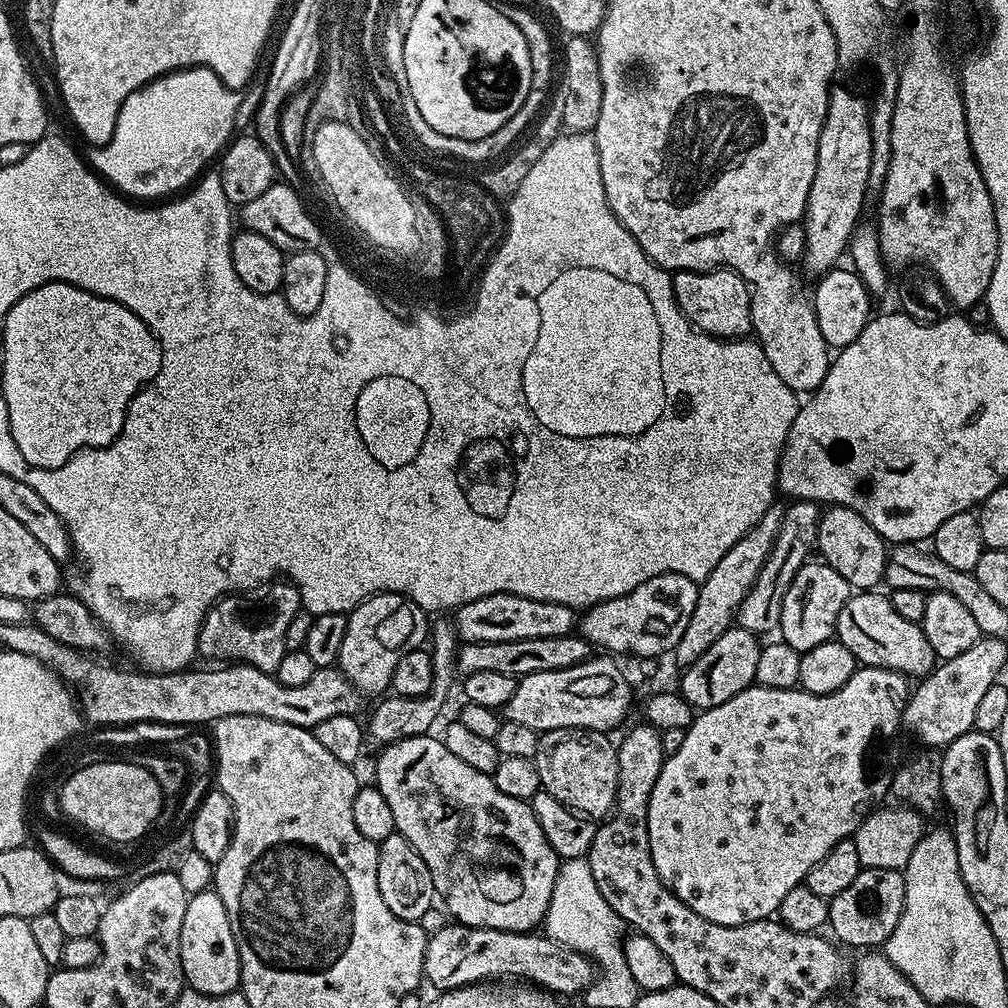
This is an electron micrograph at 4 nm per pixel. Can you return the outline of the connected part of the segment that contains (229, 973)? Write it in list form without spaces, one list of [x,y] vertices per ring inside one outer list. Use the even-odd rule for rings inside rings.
[[[214,890],[189,896],[186,914],[182,918],[180,957],[184,971],[184,983],[191,991],[207,996],[221,996],[237,991],[240,987],[240,959],[234,930],[230,930],[230,918],[222,898]]]

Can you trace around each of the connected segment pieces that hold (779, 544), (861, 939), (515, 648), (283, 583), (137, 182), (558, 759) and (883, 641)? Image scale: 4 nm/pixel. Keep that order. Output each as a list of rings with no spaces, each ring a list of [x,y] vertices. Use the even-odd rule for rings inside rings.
[[[792,500],[784,509],[782,530],[778,530],[778,538],[746,598],[742,602],[738,613],[738,620],[744,626],[757,626],[772,612],[772,620],[779,622],[782,618],[782,598],[786,590],[790,590],[790,582],[794,582],[794,574],[803,564],[809,563],[816,546],[816,535],[822,515],[821,505],[815,500]]]
[[[861,868],[858,878],[854,878],[854,882],[850,882],[842,894],[828,901],[827,927],[832,928],[831,935],[841,945],[872,950],[882,946],[890,934],[894,934],[894,926],[898,926],[898,918],[902,918],[905,902],[906,882],[901,869]]]
[[[579,634],[558,638],[522,638],[522,642],[461,643],[456,652],[456,671],[461,677],[491,670],[493,674],[510,674],[519,678],[526,674],[542,674],[542,670],[566,670],[570,666],[578,666],[593,652],[592,645]]]
[[[277,578],[258,588],[251,589],[247,594],[229,594],[209,608],[206,618],[200,627],[196,651],[208,662],[239,662],[249,664],[263,672],[275,673],[278,662],[284,657],[284,643],[286,642],[286,630],[290,627],[290,621],[294,614],[302,610],[300,592],[289,581]]]
[[[203,66],[167,73],[159,80],[145,84],[134,94],[130,94],[130,98],[126,98],[126,102],[120,108],[116,129],[110,142],[93,151],[96,153],[93,154],[92,160],[90,159],[91,167],[125,197],[171,197],[187,189],[207,169],[204,167],[212,159],[213,163],[221,155],[225,145],[233,139],[232,127],[236,124],[236,111],[240,108],[240,94],[237,89],[228,88],[210,69]]]
[[[559,728],[541,732],[535,758],[541,789],[581,817],[593,822],[603,821],[611,813],[612,806],[616,802],[616,787],[618,786],[617,745],[614,740],[612,744],[612,738],[611,735],[603,732],[585,728]]]
[[[860,590],[848,597],[842,614],[838,614],[835,639],[846,646],[861,665],[889,668],[909,678],[927,676],[937,663],[924,629],[914,622],[906,622],[906,618],[894,610],[891,599],[880,590]]]

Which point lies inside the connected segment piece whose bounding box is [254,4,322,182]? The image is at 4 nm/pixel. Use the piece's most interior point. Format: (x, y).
(300, 59)

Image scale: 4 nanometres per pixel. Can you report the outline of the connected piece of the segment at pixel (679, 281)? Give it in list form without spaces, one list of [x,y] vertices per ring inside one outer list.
[[[721,266],[706,272],[677,272],[672,276],[672,289],[676,305],[693,328],[719,340],[738,340],[752,332],[748,287],[732,269]]]

